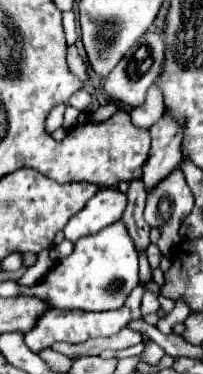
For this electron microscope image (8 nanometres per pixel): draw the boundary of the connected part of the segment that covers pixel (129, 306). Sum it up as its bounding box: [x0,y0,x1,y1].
[25,288,143,352]

